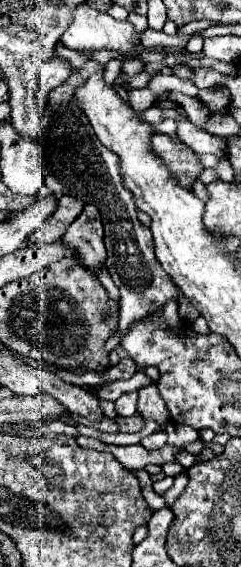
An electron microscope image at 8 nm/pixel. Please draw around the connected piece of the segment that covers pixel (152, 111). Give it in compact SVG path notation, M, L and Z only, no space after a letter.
M152 106L149 110L137 111L137 115L150 124L159 124L164 120L162 109L156 106Z

